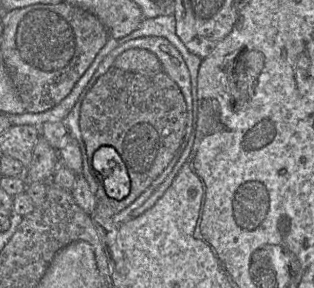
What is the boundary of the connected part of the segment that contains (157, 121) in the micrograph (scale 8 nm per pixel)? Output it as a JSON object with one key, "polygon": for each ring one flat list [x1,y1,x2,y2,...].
{"polygon":[[111,66,80,109,80,131,98,181,96,212,113,217,132,204,165,170,182,144,186,105,178,85,163,71,142,75]]}

